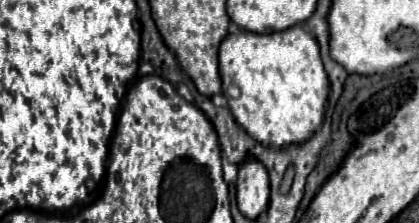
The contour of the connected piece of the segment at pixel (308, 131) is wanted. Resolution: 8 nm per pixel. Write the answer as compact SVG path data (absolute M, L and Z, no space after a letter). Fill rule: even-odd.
M300 25L266 35L248 33L248 31L242 31L238 35L228 35L220 43L220 75L222 75L222 83L224 83L222 87L226 91L228 107L234 119L248 131L248 135L252 135L252 139L256 139L266 147L274 145L282 149L290 145L302 145L324 123L330 83L320 59L320 49L316 39L310 33L306 33ZM232 87L238 89L238 97L230 93Z

